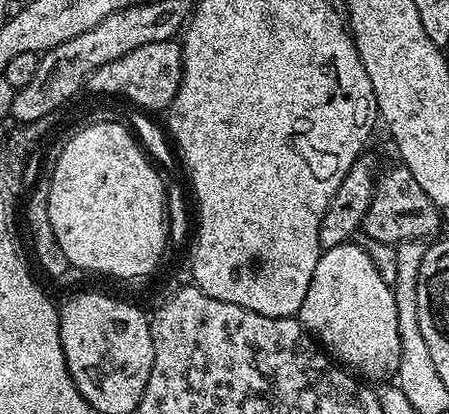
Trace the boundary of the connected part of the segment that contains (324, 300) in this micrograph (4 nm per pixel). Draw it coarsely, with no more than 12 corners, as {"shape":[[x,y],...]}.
{"shape":[[358,242],[320,255],[297,319],[364,381],[398,373],[395,293]]}

